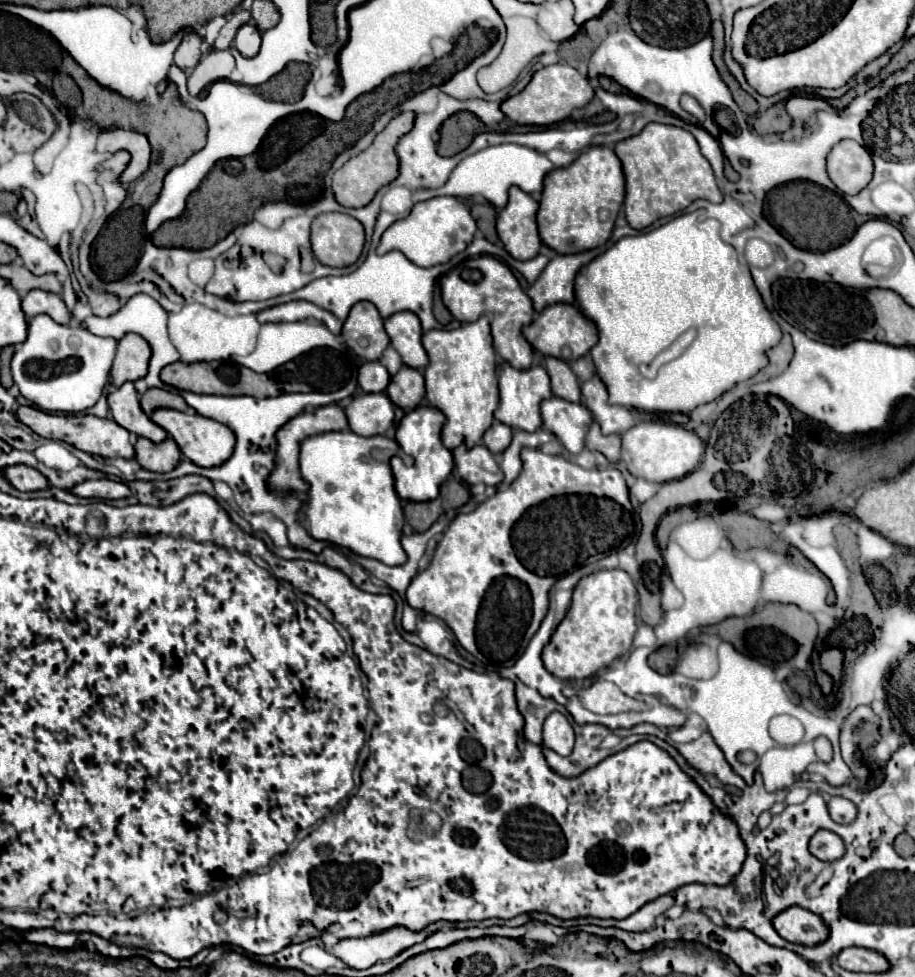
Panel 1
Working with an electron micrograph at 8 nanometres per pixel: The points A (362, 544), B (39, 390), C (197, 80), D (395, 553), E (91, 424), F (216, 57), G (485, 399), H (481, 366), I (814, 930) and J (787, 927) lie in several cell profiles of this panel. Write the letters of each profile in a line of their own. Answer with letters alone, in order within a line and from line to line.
A D
B
C F
E
G H
I J

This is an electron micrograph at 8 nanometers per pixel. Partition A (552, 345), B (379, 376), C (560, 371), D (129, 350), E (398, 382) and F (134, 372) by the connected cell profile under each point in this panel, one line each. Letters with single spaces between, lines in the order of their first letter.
A
B
C
D F
E

